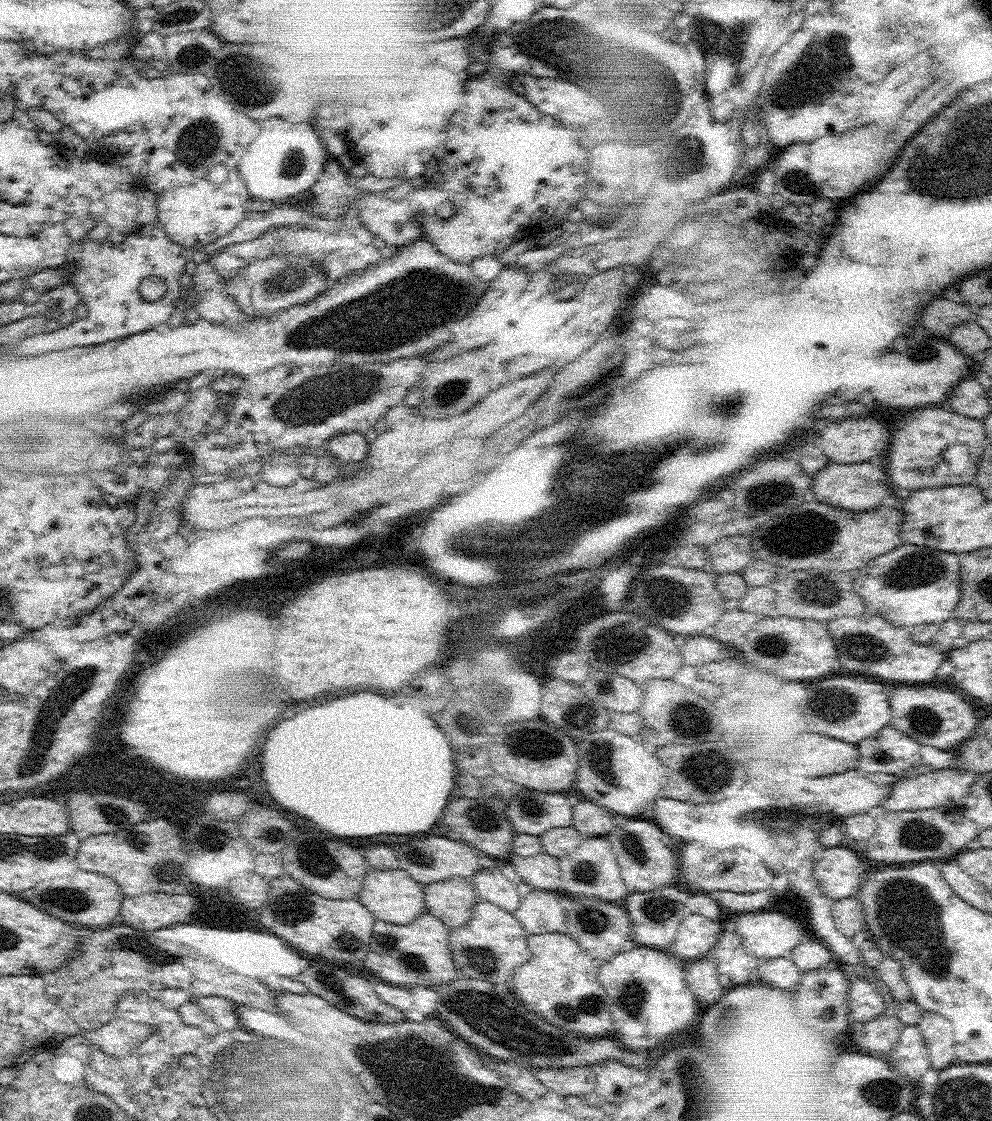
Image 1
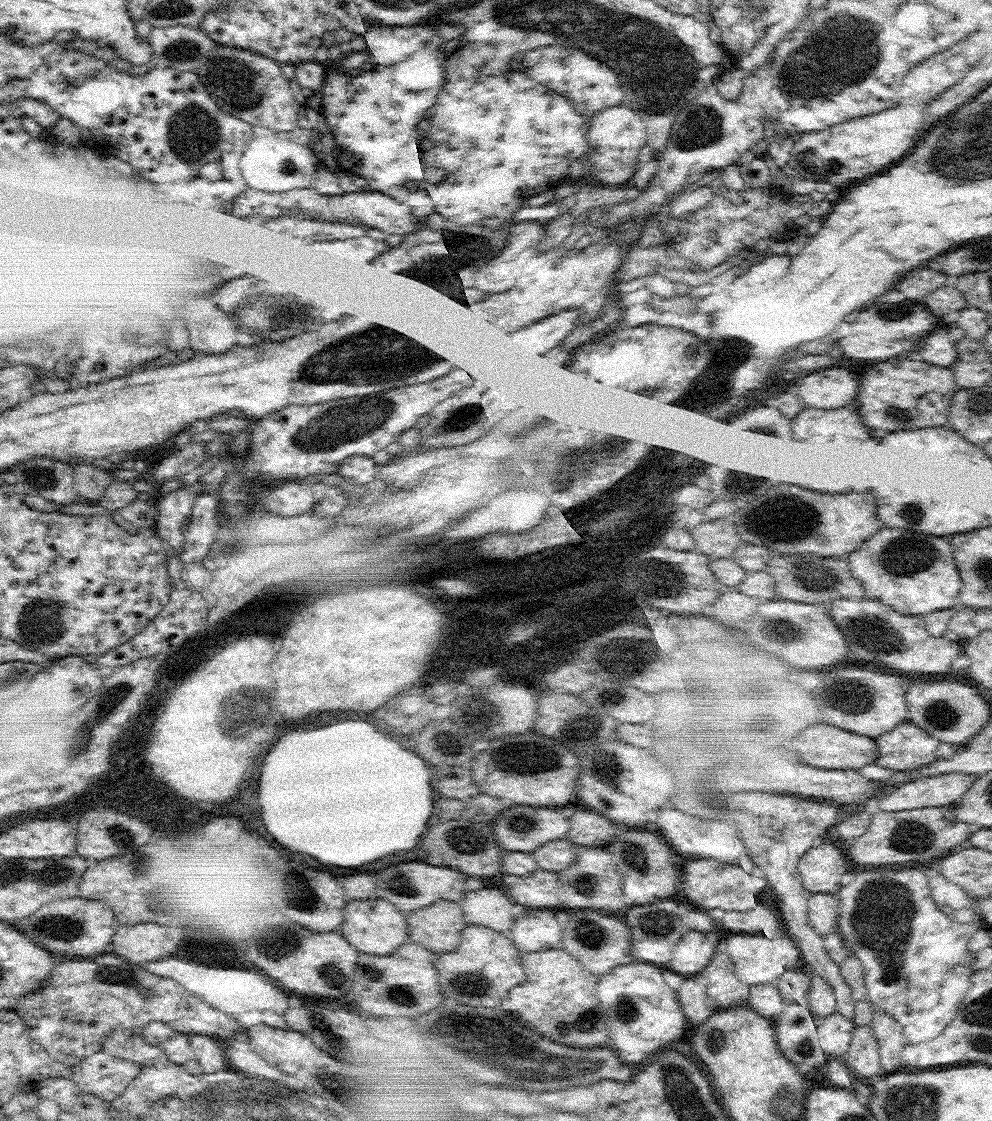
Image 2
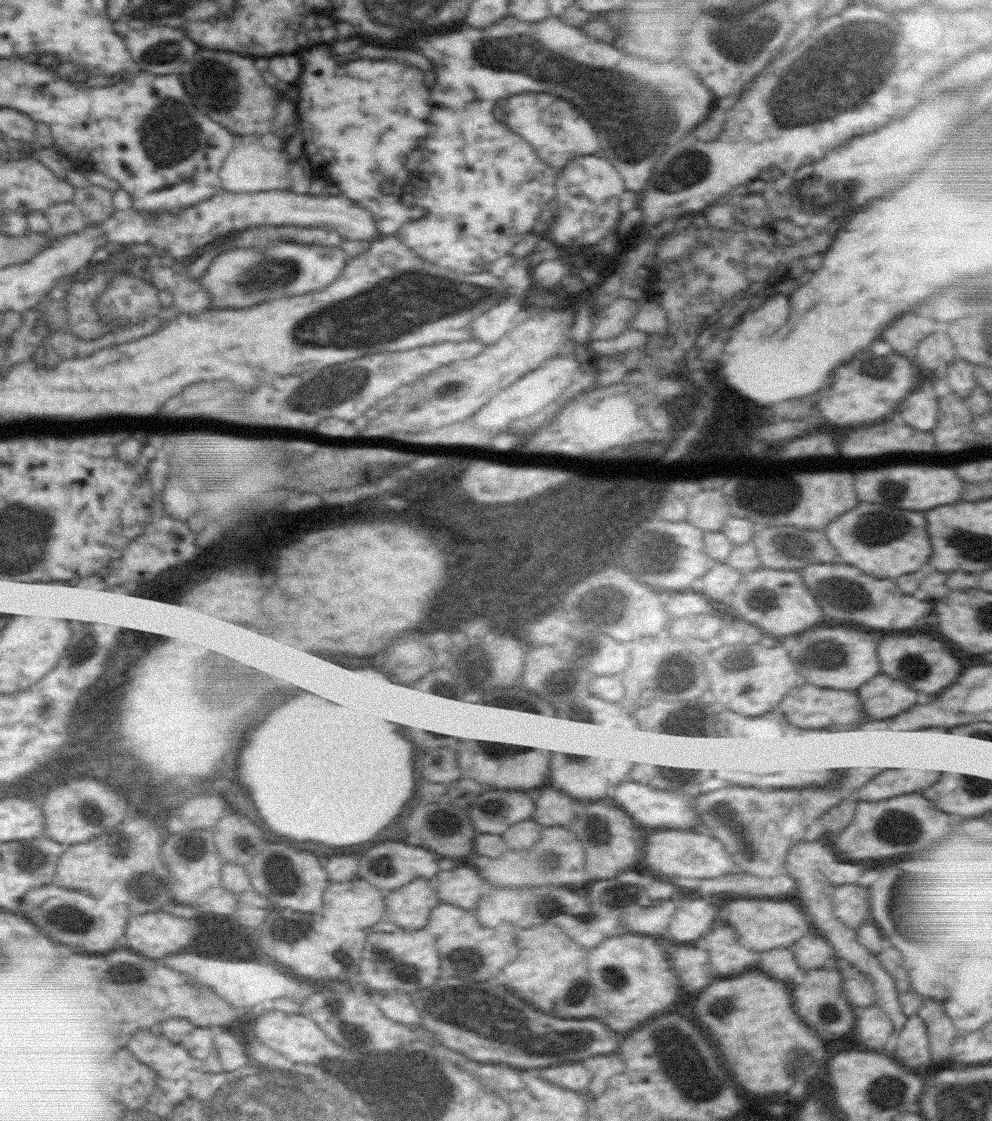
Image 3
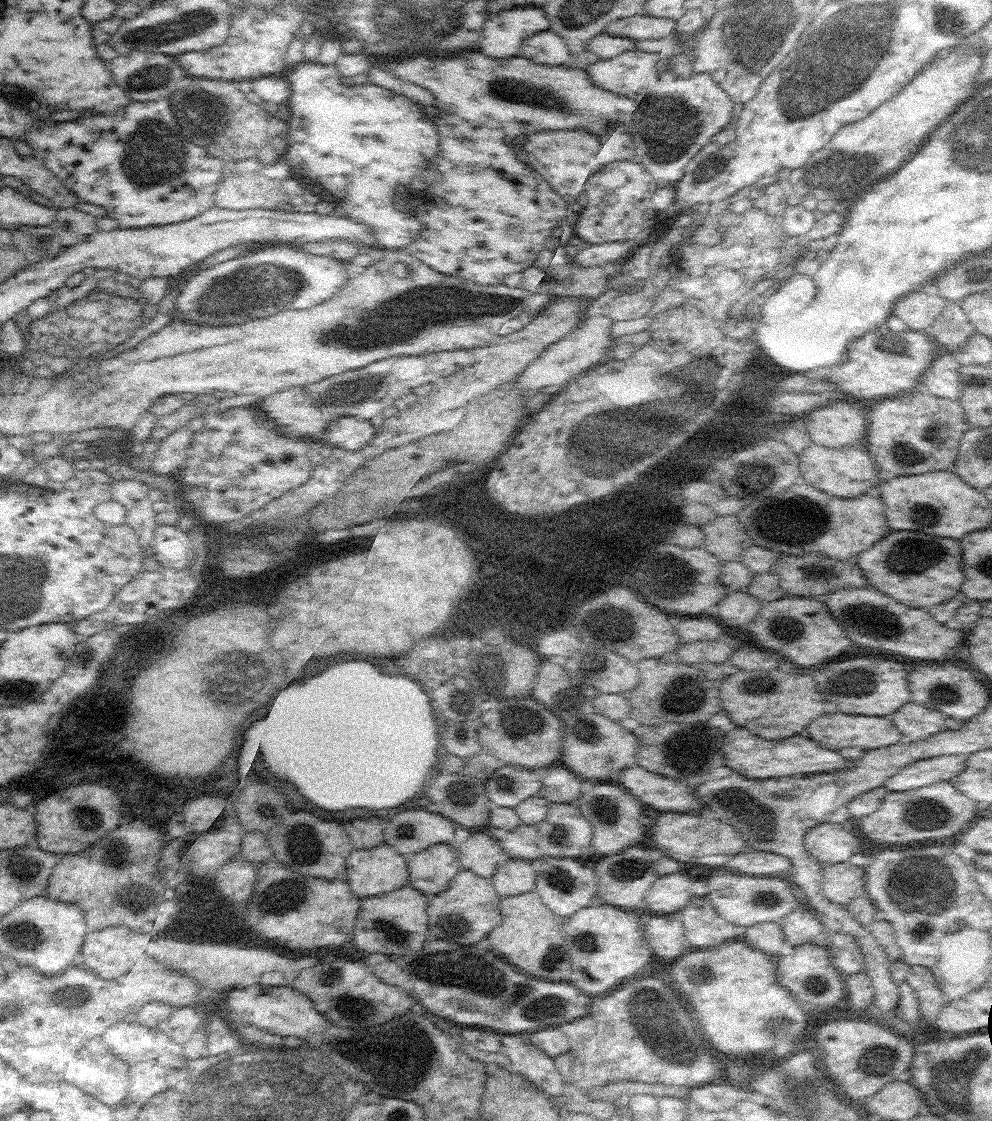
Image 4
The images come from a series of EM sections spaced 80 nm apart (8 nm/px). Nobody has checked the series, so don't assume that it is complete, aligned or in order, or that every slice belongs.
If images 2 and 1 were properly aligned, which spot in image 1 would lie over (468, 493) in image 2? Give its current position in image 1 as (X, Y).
(457, 472)

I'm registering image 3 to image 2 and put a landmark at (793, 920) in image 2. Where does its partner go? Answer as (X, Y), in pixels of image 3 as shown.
(820, 918)

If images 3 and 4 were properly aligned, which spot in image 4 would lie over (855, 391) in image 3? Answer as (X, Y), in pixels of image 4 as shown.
(884, 366)

